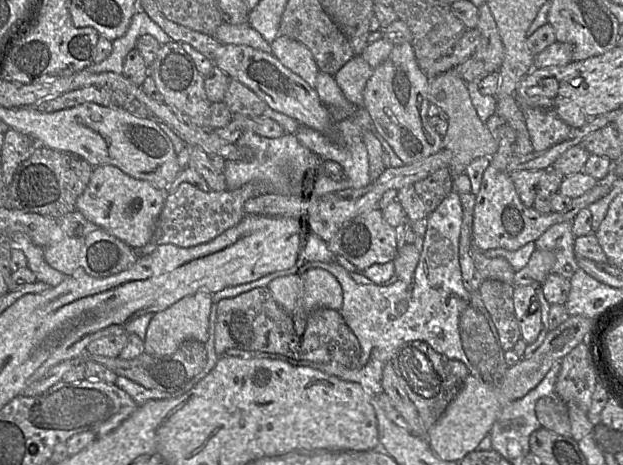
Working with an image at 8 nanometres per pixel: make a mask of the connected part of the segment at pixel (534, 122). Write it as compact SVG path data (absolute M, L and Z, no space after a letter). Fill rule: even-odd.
M521 107L533 151L544 151L563 141L571 127L553 109Z

